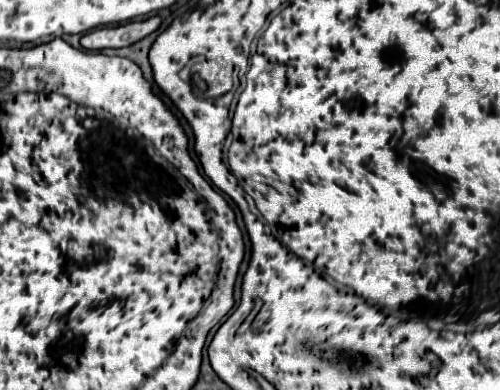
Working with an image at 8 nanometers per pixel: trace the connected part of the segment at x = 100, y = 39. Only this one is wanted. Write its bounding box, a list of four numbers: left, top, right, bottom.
[81,16,161,50]

